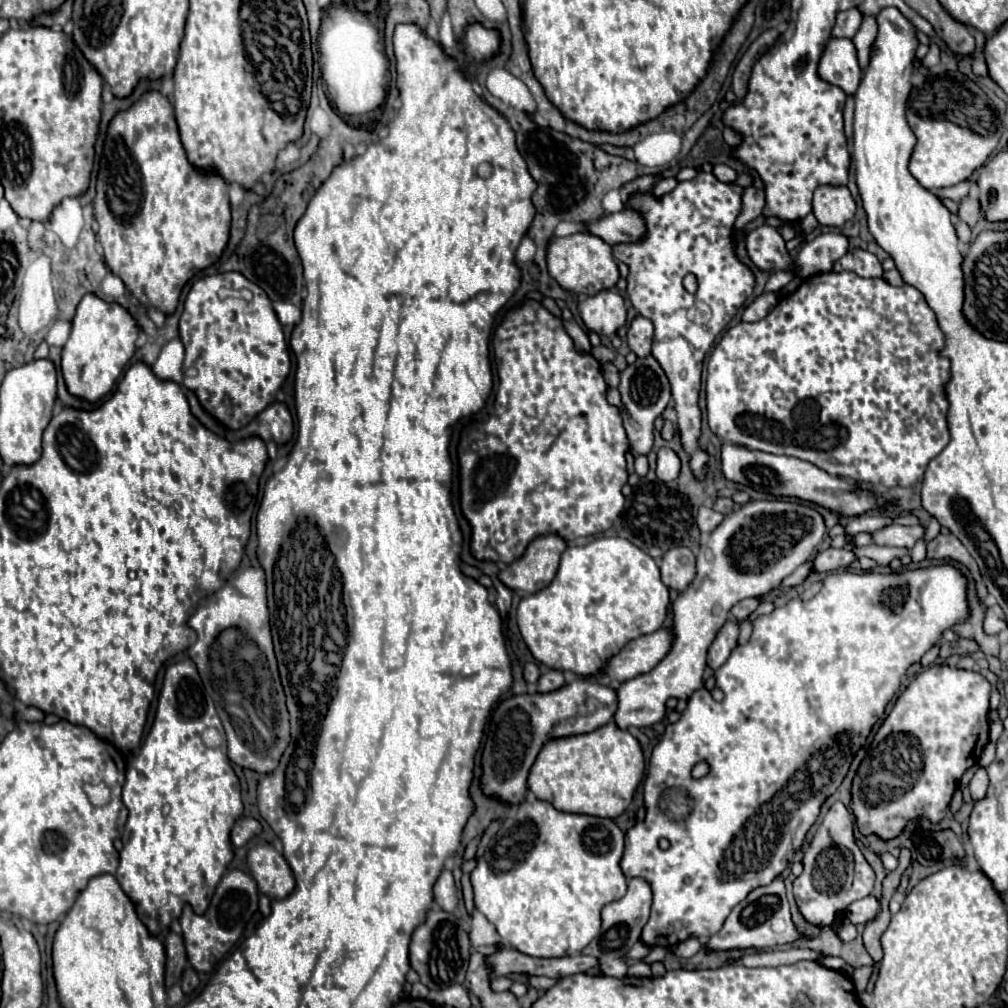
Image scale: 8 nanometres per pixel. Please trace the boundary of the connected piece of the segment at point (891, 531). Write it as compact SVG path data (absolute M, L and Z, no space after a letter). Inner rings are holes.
M891 524L881 530L873 532L873 542L879 546L903 546L903 548L913 548L913 544L925 534L921 526L901 526L901 524Z

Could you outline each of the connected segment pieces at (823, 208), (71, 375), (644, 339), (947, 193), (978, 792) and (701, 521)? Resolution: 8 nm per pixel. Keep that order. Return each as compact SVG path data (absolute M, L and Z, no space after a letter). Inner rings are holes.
M819 186L813 196L813 214L825 226L841 226L855 214L855 200L847 186Z
M93 292L85 294L77 306L73 330L67 344L63 346L61 356L61 370L67 390L89 402L97 402L99 398L103 398L113 388L125 364L135 354L135 340L139 332L141 330L127 308L117 302L109 304Z
M635 316L627 330L627 344L639 356L651 354L651 340L653 340L653 324L643 316Z
M961 182L961 184L957 184L957 186L940 189L938 197L940 199L949 198L952 200L959 200L959 198L963 198L965 194L969 194L969 188L971 188L969 182Z
M977 766L975 776L973 776L971 784L969 784L969 790L971 790L971 796L973 796L973 800L975 800L975 802L977 802L977 800L981 800L981 798L985 796L987 786L989 786L989 776L987 776L987 770L985 770L983 766Z
M701 506L701 508L699 508L697 524L699 524L699 528L701 528L703 534L709 534L721 520L723 520L723 514L721 514L721 512L715 512L715 510L709 508L709 506Z

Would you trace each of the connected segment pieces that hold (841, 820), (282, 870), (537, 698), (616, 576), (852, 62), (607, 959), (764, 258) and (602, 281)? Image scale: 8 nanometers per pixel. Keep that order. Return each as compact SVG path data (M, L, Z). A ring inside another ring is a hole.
M835 802L825 818L821 820L813 840L803 852L803 872L793 880L793 894L799 904L801 914L811 924L829 926L833 918L845 910L853 900L865 898L871 894L875 882L875 872L861 854L855 836L853 820L843 802Z
M261 844L257 848L251 848L247 854L247 864L251 876L257 882L259 892L277 900L293 892L295 878L291 874L291 868L287 860L271 844Z
M571 680L563 688L547 694L521 694L503 700L487 726L485 746L483 746L483 792L489 796L499 796L513 806L525 800L527 774L533 766L541 746L547 740L585 734L605 726L617 710L617 692L611 686L603 686L591 680ZM555 712L559 714L559 724L555 726Z
M619 536L597 538L585 546L567 546L561 554L561 566L553 582L525 596L517 606L517 624L531 654L545 666L573 672L577 676L593 676L605 668L607 660L627 642L645 632L661 628L669 608L669 588L661 582L657 562L635 544Z
M831 38L827 42L827 48L819 60L819 76L835 86L839 86L845 94L855 94L859 82L861 82L861 68L859 68L859 62L857 62L857 50L855 50L855 44L853 40L849 38Z
M629 878L627 880L627 894L615 902L609 902L607 906L603 906L601 932L587 948L581 950L581 954L589 954L589 956L599 958L599 968L605 976L625 978L627 964L625 964L623 956L641 938L641 930L643 930L645 922L649 920L649 912L651 912L651 886L649 886L649 882L645 878Z
M759 226L747 234L749 258L761 270L791 270L793 258L787 254L785 240L773 226Z
M577 232L567 238L551 238L547 244L547 268L549 274L561 284L561 288L571 292L585 292L587 296L615 288L619 280L619 270L611 246L587 232Z

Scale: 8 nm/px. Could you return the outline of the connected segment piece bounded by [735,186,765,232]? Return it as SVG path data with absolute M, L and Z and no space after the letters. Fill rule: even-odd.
M755 186L745 188L743 210L741 210L741 214L739 214L737 222L735 222L735 230L737 232L743 232L749 222L753 222L755 218L761 216L763 206L765 206L765 194L763 194L763 190L761 188L755 188Z

